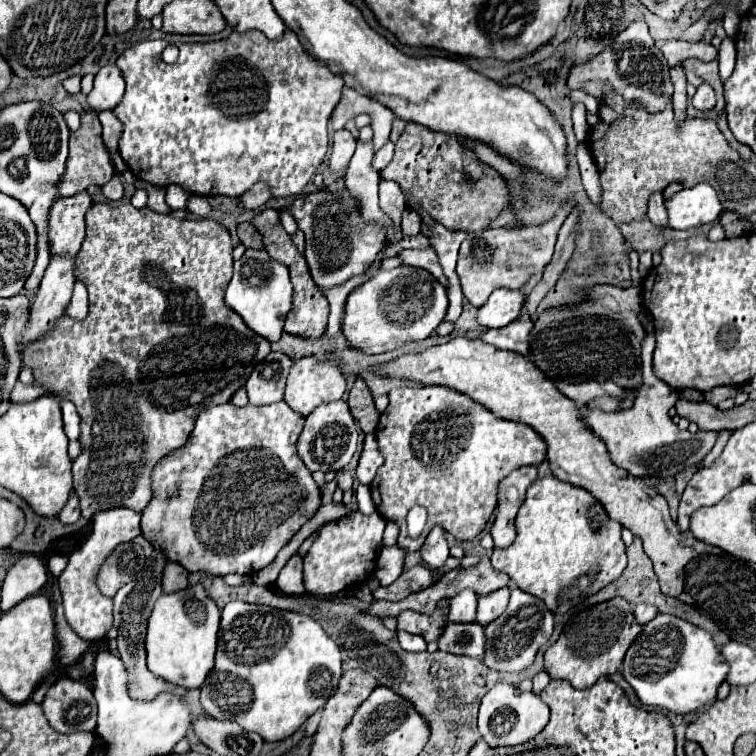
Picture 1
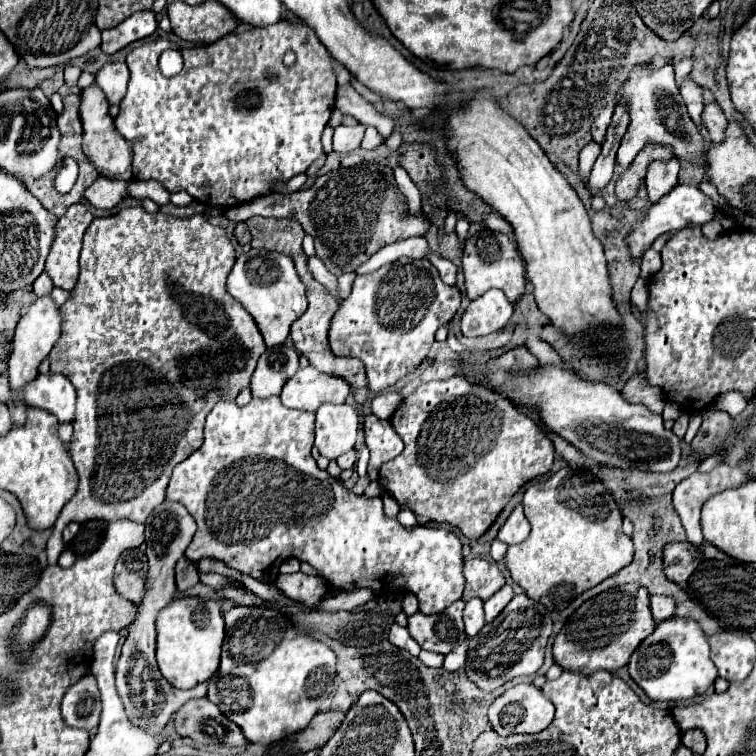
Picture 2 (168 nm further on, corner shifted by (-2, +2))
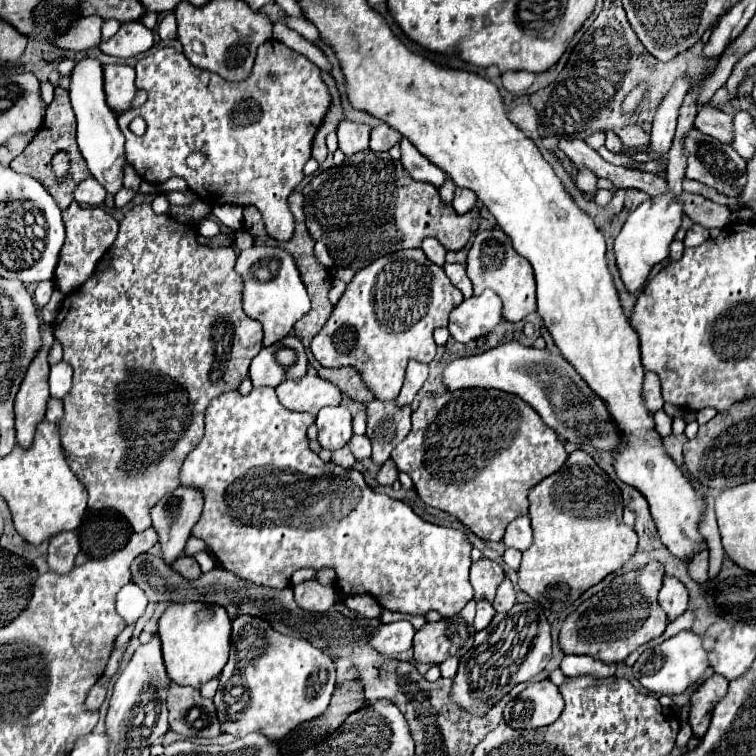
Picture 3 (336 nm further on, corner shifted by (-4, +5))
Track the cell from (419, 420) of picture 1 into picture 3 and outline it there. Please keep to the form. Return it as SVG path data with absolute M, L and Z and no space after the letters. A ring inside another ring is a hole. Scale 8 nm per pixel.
M459 389L455 393L427 395L411 419L413 427L409 435L391 453L397 469L411 477L423 503L455 515L485 541L503 541L505 527L515 517L527 513L529 489L553 475L567 461L557 433L541 421L531 405L511 393L495 389Z

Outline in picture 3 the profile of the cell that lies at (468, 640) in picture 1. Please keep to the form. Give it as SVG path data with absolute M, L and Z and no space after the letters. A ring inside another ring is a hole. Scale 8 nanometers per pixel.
M449 657L447 661L443 661L443 663L439 665L439 669L441 669L441 677L449 677L449 679L453 679L455 673L457 673L457 665L459 665L459 659L457 659L457 657Z

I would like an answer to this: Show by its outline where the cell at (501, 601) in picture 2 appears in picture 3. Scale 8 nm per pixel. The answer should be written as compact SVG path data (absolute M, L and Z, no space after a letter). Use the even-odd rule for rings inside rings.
M505 579L501 583L501 587L497 589L497 597L493 601L493 609L497 613L507 613L513 605L515 605L515 589L513 589L513 583L509 579Z

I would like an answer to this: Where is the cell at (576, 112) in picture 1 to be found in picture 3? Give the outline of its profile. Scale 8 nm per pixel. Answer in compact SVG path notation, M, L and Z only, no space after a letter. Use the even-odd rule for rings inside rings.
M695 127L685 137L685 155L687 155L687 177L699 183L705 183L727 197L739 197L747 183L747 161L731 145L723 145L713 137L699 133Z

